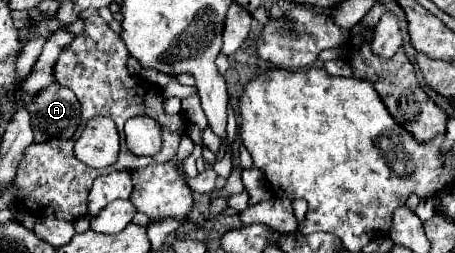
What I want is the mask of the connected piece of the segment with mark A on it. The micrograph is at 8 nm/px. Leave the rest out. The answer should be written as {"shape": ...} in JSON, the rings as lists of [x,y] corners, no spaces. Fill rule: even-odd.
{"shape":[[[59,83],[49,85],[43,89],[31,103],[33,115],[33,131],[35,131],[35,141],[45,143],[47,139],[71,139],[81,123],[79,115],[79,101],[75,99],[75,93],[69,87],[59,87]]]}

